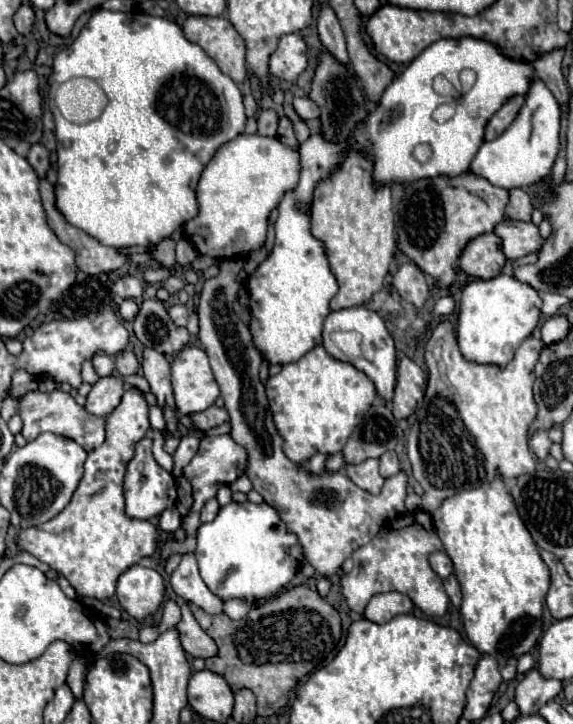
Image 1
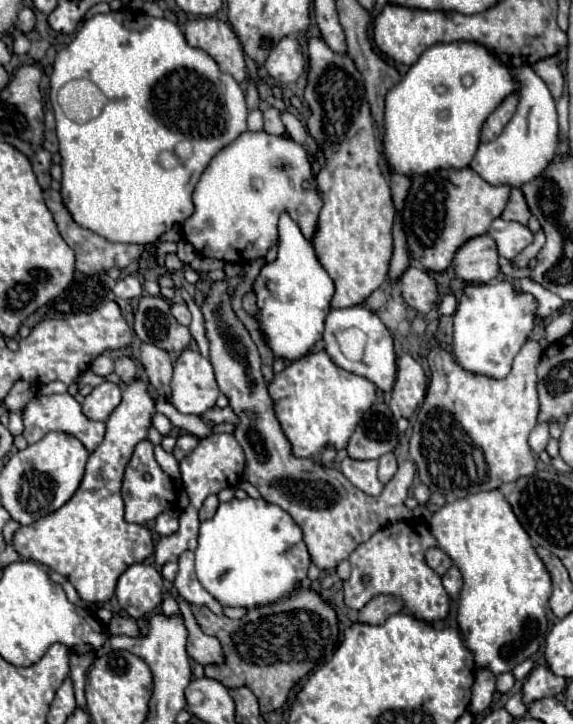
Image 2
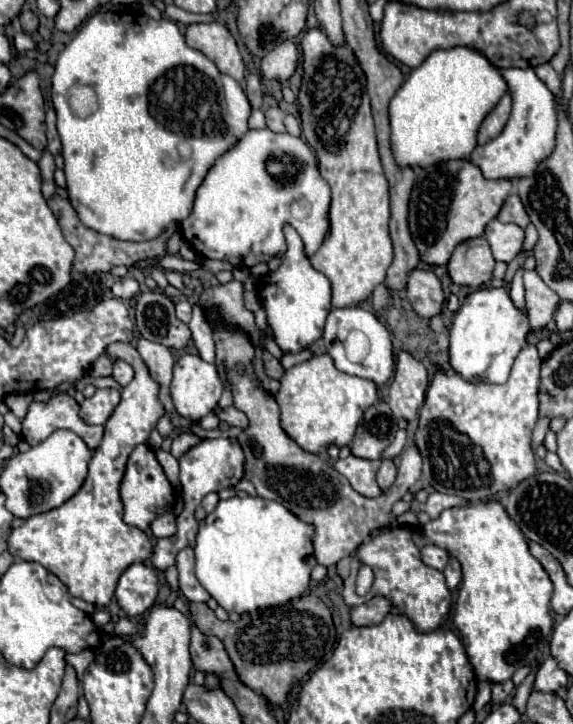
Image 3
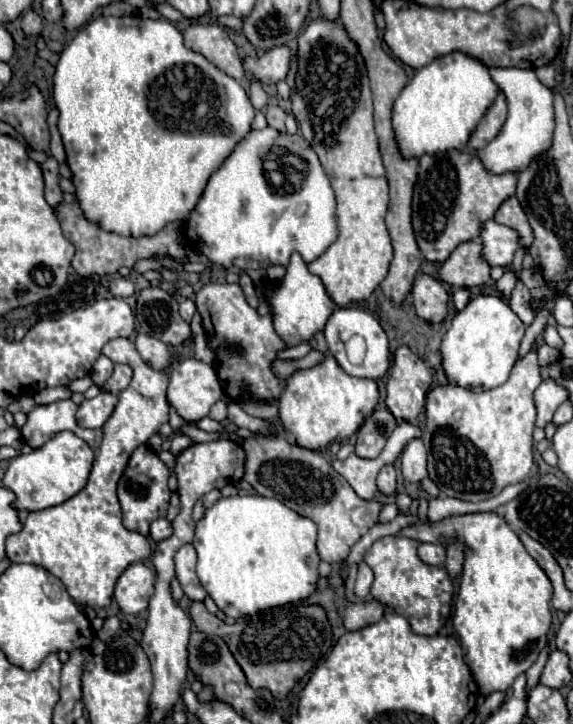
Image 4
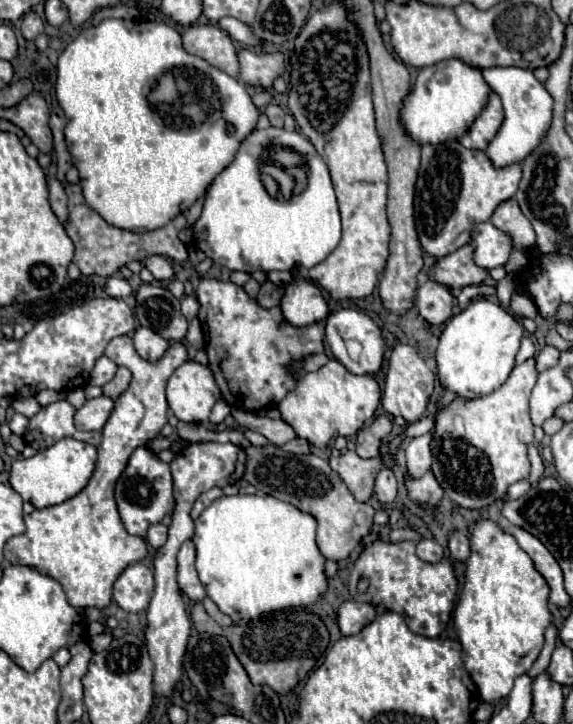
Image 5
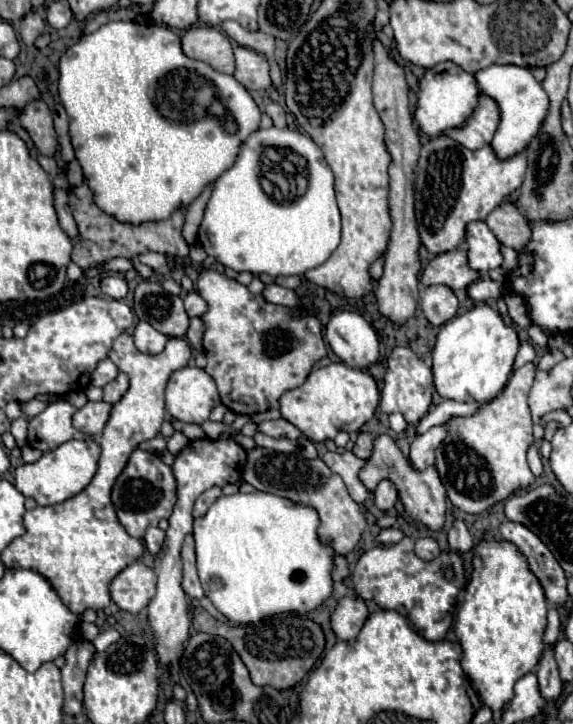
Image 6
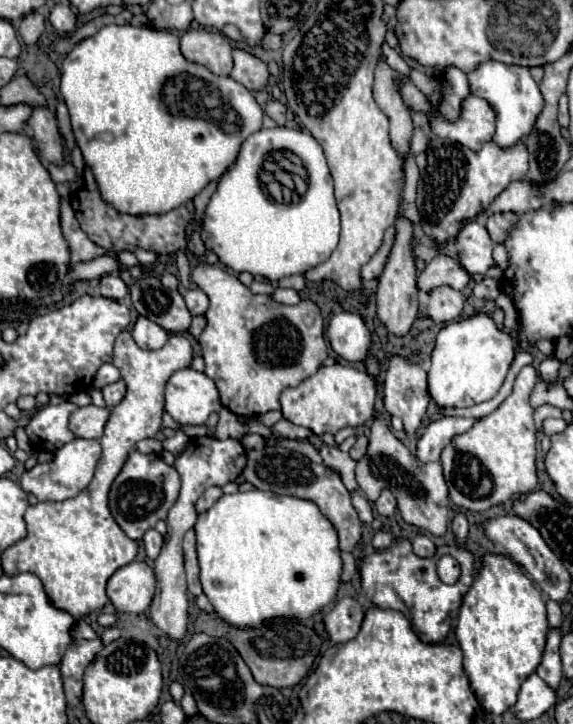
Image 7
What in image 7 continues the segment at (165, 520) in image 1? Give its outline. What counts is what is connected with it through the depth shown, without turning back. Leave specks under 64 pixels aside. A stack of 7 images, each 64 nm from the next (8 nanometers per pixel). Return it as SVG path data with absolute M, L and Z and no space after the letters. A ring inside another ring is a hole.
M150 528L150 530L144 534L144 548L146 548L148 558L152 558L152 560L154 560L154 558L158 556L158 552L160 552L162 544L164 544L164 538L162 538L162 534L160 534L160 532L156 532L154 528Z

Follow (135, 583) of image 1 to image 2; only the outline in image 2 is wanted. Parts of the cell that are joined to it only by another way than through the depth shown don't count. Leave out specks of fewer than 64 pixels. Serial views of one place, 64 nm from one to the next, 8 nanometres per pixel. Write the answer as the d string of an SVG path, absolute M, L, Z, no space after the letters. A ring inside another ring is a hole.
M132 564L116 586L116 598L132 618L154 612L162 602L162 576L150 564Z

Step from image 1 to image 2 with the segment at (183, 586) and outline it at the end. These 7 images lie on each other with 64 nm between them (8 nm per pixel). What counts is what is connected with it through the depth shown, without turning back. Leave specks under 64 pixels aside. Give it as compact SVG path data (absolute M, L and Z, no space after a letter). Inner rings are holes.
M184 552L180 558L178 558L178 574L176 574L176 580L174 580L174 588L178 590L178 594L190 602L190 604L196 604L196 606L206 606L208 610L212 610L214 614L222 614L222 606L220 602L200 584L198 576L196 576L196 570L194 570L194 552Z

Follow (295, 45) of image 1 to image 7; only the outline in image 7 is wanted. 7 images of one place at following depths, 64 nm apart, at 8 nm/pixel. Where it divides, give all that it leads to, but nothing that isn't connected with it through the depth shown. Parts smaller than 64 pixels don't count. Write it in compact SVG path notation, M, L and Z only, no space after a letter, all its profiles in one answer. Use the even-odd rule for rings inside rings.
M234 48L232 56L234 56L234 70L230 78L246 86L248 90L264 90L268 86L270 74L268 74L266 64L260 58L256 58L254 54L242 48Z

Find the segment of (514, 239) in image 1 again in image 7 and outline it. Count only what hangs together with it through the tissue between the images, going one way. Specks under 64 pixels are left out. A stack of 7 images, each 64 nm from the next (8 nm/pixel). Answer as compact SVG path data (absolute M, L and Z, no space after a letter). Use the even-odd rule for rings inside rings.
M478 220L464 224L454 244L460 246L460 262L470 274L486 274L496 264L492 258L494 242Z

